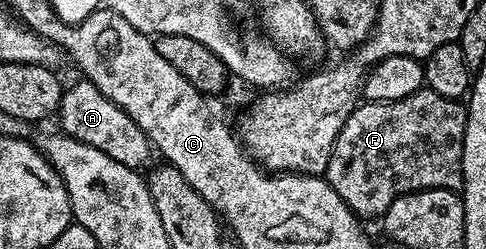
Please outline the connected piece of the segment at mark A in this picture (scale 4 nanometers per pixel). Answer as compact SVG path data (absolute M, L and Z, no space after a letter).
M77 79L73 86L66 88L61 94L61 106L58 107L56 120L61 120L60 132L65 136L75 139L79 143L87 143L87 147L95 147L103 151L103 155L111 155L115 163L123 163L127 167L140 170L141 165L149 161L149 156L154 156L153 144L149 142L149 137L143 135L139 123L127 115L107 95L99 91L89 81Z

